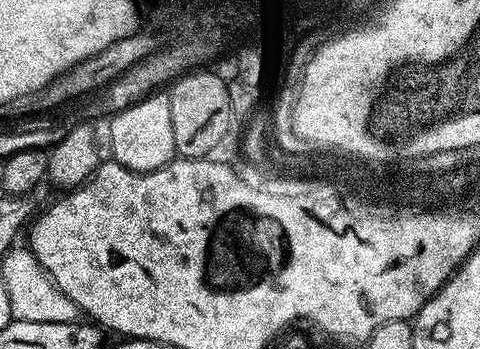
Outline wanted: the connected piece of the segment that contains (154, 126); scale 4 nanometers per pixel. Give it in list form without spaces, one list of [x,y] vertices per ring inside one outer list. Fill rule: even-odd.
[[[167,96],[144,98],[126,111],[117,113],[107,122],[111,160],[135,173],[149,173],[168,165],[177,156],[174,143],[174,123],[170,123],[170,103]]]

